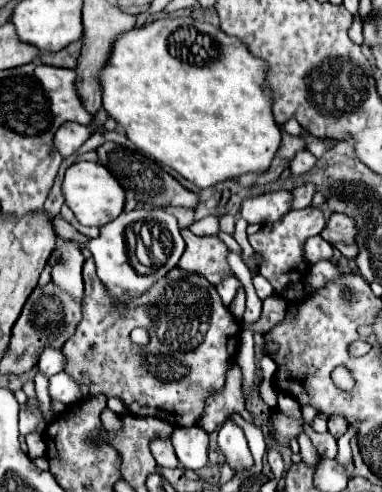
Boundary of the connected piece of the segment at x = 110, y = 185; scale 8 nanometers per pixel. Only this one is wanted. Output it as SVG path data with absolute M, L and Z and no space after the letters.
M79 161L67 169L63 181L63 195L65 203L75 213L79 223L87 227L107 225L109 221L117 219L125 207L125 189L115 181L115 177L103 165L89 161Z

